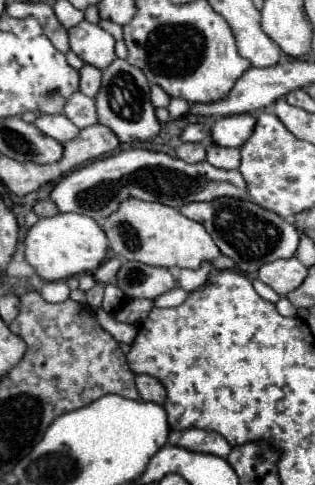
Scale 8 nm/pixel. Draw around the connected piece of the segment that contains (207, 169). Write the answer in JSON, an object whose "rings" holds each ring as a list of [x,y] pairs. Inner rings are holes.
{"rings":[[[143,148],[123,150],[77,168],[63,176],[51,192],[51,200],[57,204],[59,212],[77,212],[91,216],[93,220],[107,218],[125,198],[161,202],[179,210],[189,202],[211,202],[225,196],[237,200],[247,198],[247,186],[239,170],[223,170],[209,162],[189,164],[165,152],[151,152]]]}

